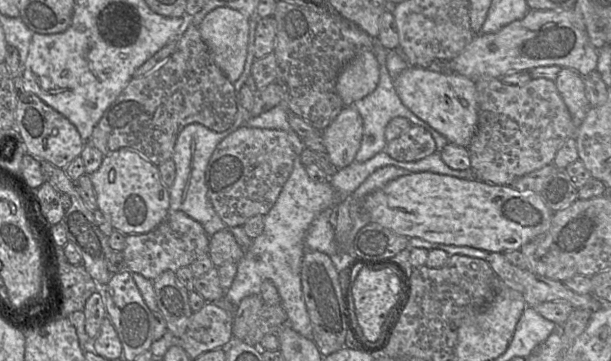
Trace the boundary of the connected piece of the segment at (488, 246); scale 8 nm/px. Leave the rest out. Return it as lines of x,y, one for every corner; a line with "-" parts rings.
411,172
390,181
365,198
363,209
370,222
407,238
473,247
489,253
520,250
549,228
553,214
540,193
520,192
509,185
493,185
479,179
462,179
432,172

